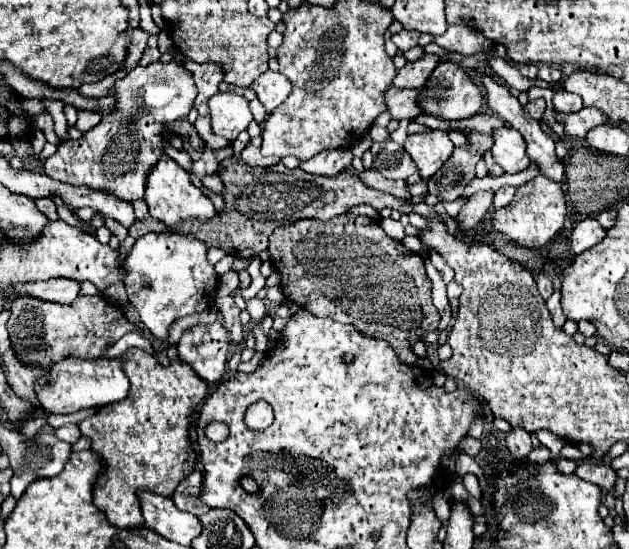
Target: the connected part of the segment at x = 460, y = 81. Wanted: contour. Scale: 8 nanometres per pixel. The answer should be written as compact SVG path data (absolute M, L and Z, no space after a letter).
M442 61L430 81L426 83L424 89L420 89L422 97L420 97L420 105L424 109L424 113L436 115L436 117L444 117L444 119L468 119L474 117L480 107L482 107L482 91L478 89L478 85L472 81L472 77L458 65L452 61Z

